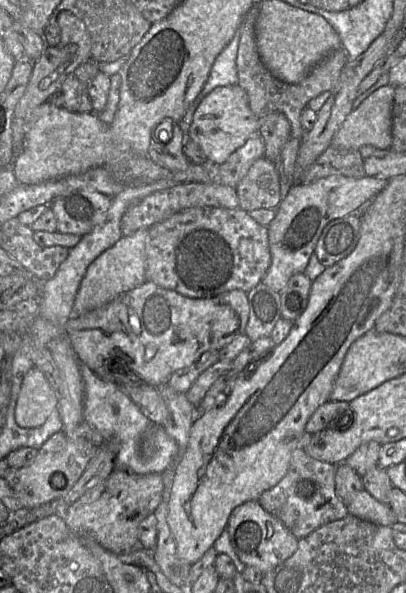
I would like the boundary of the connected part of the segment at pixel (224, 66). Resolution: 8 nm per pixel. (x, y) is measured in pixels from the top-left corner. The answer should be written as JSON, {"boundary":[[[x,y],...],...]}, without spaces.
{"boundary":[[[242,24],[236,31],[229,44],[215,59],[208,79],[195,101],[201,102],[212,90],[217,87],[232,86],[237,84],[238,75],[236,58],[241,36],[241,27]]]}

